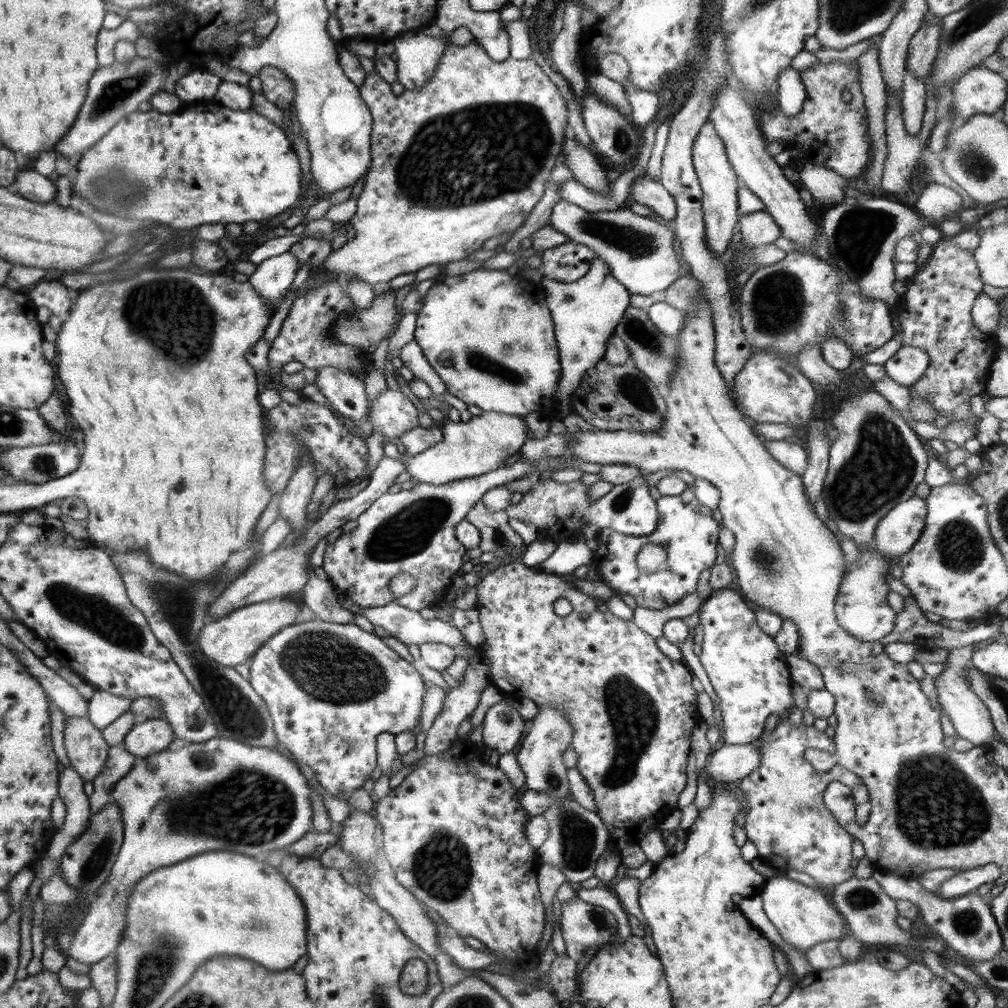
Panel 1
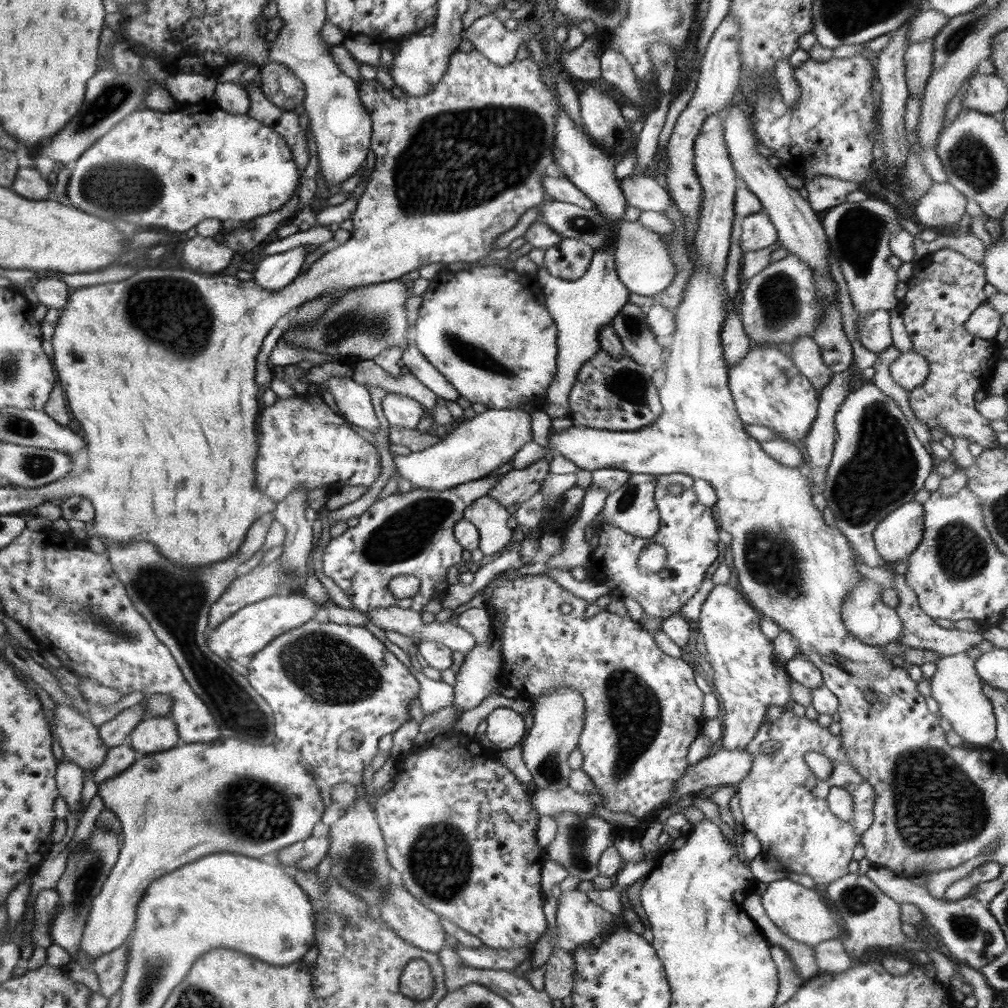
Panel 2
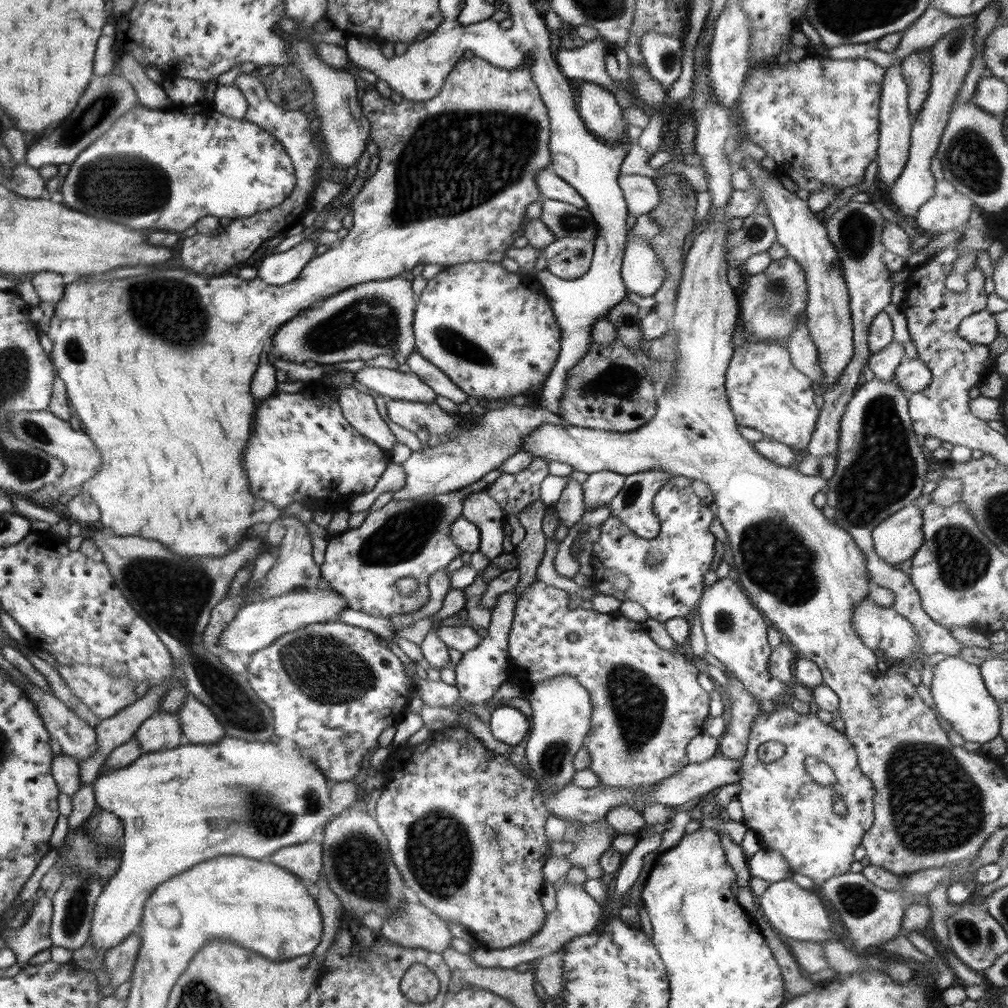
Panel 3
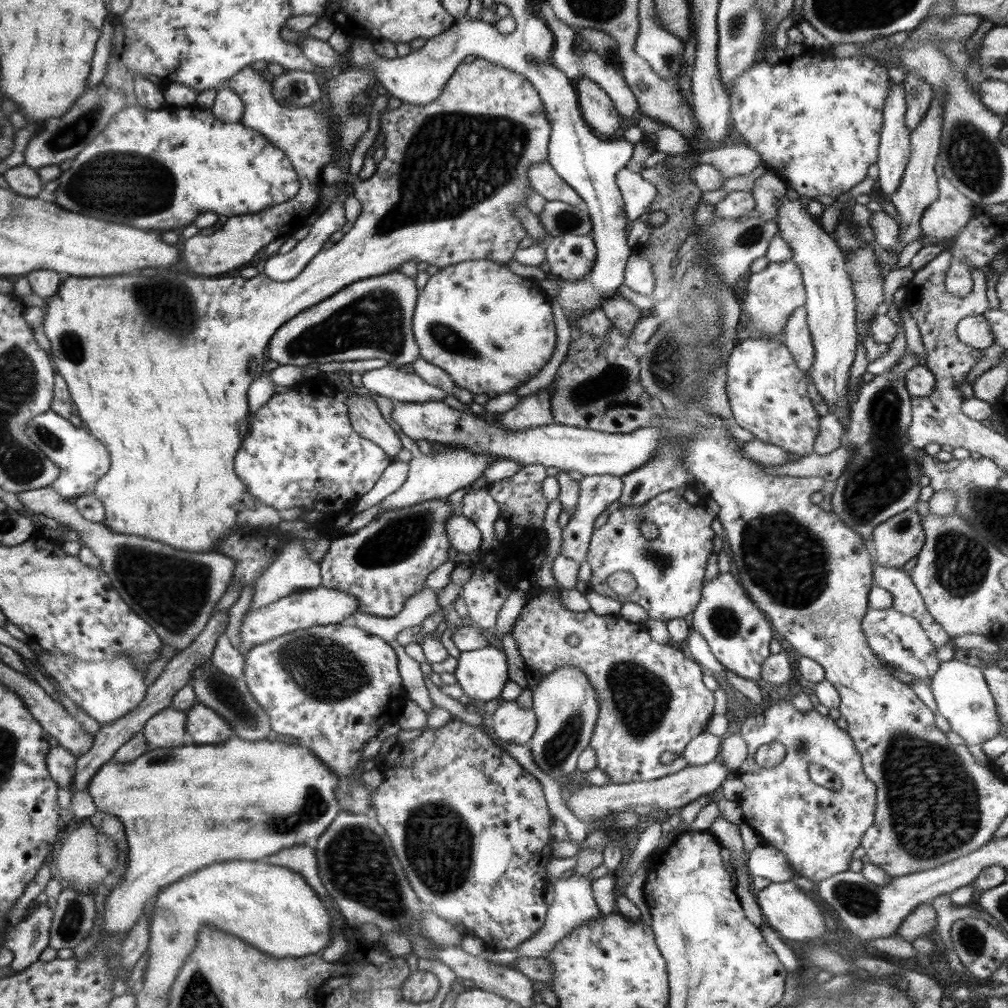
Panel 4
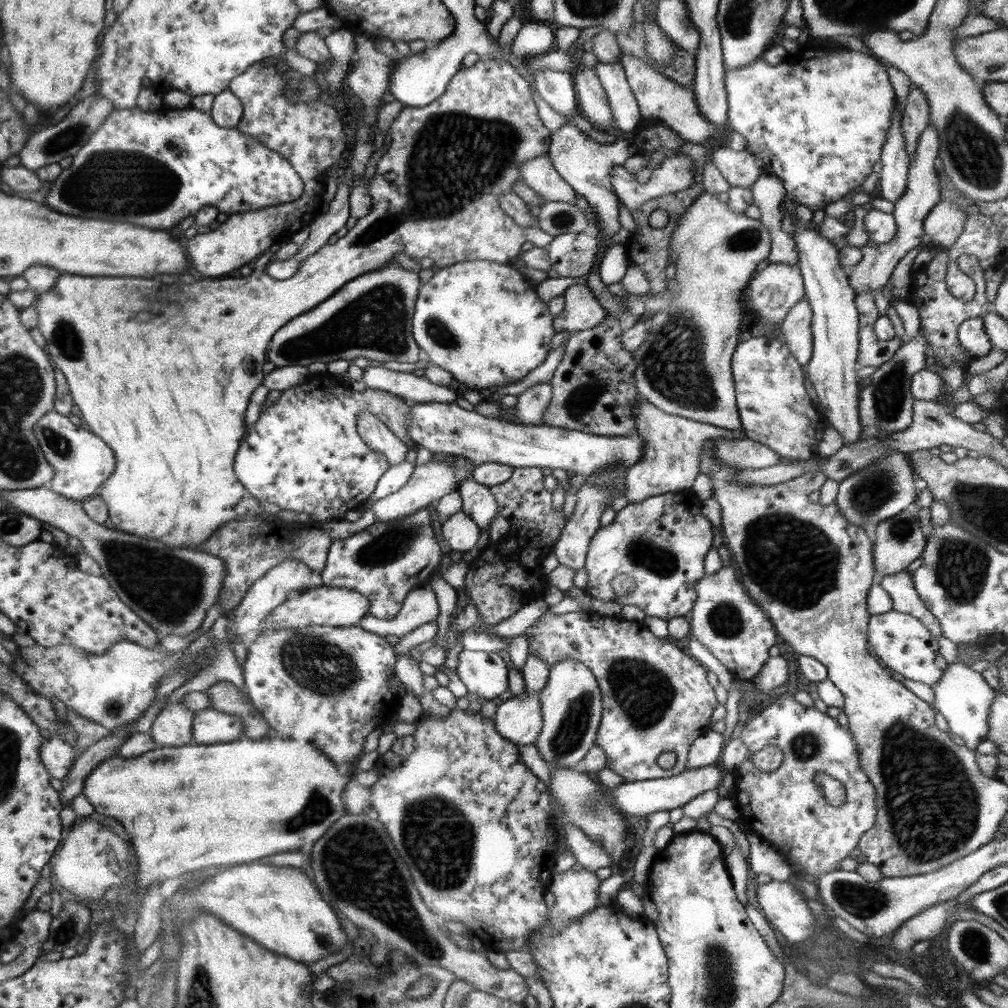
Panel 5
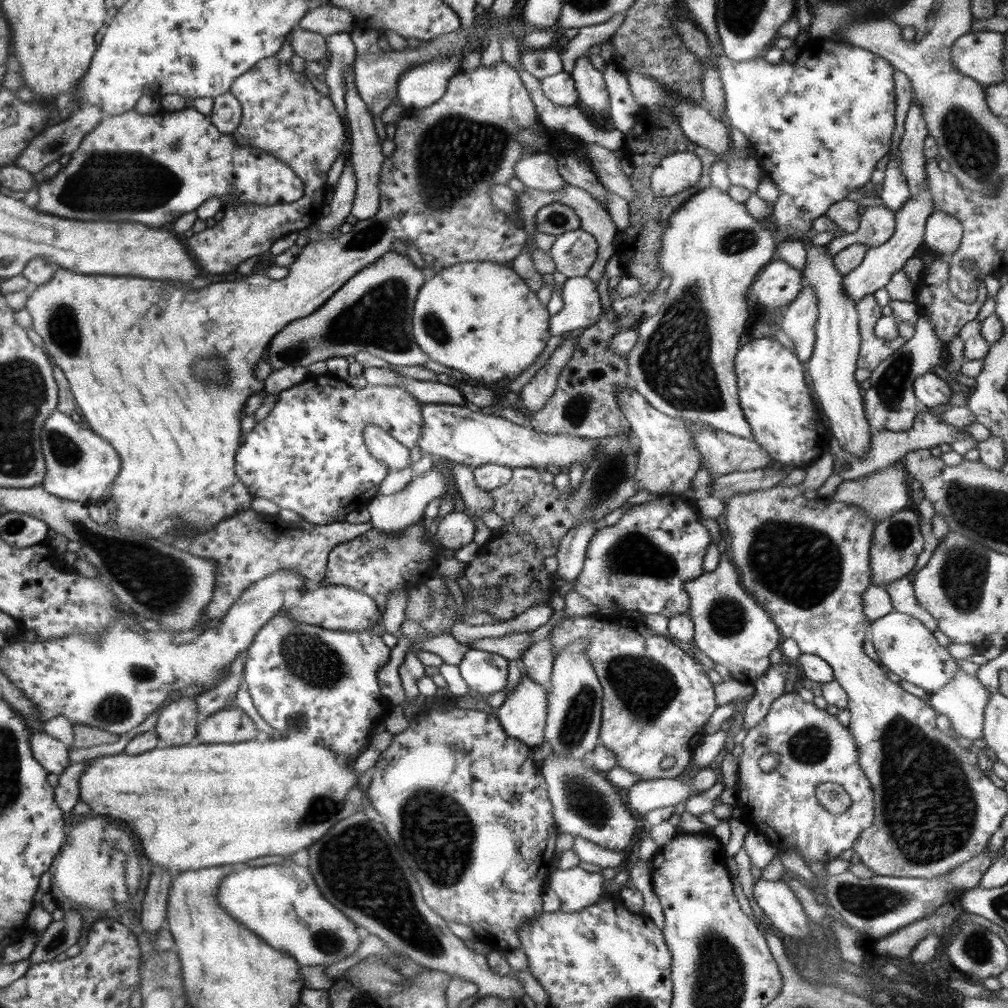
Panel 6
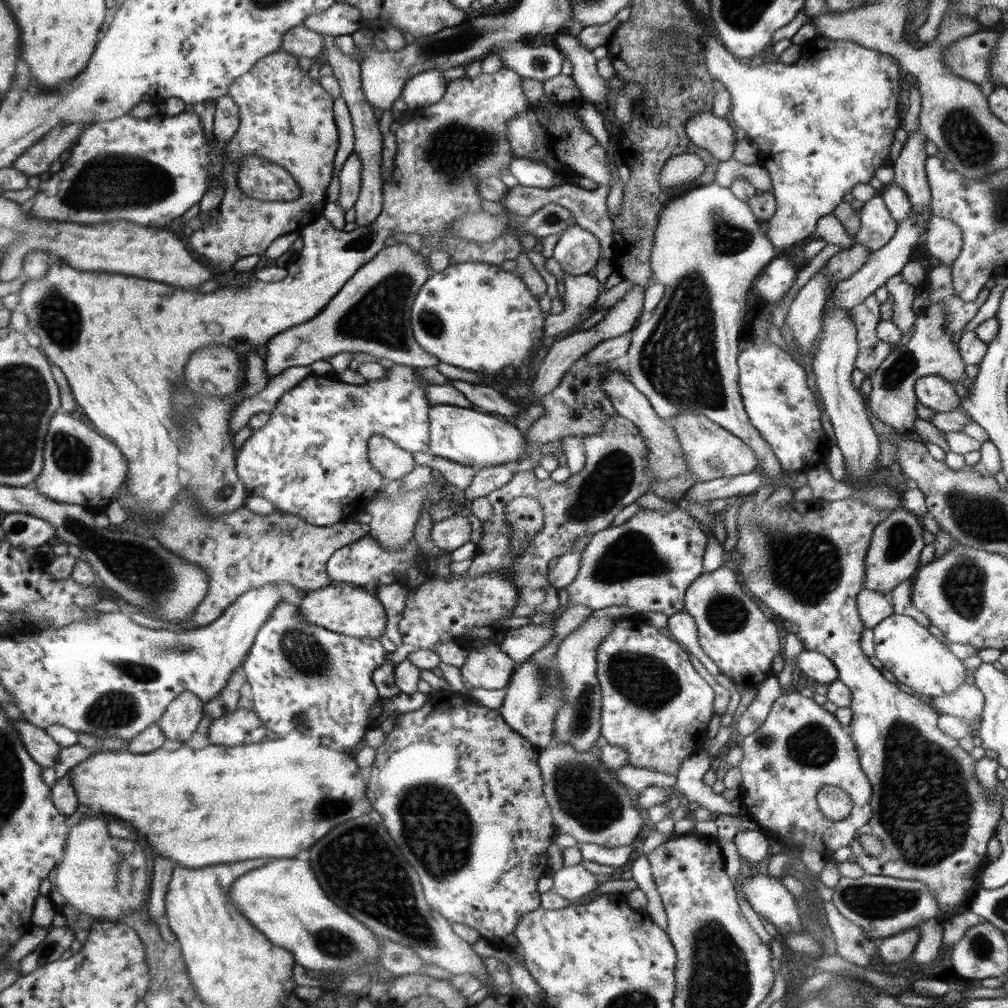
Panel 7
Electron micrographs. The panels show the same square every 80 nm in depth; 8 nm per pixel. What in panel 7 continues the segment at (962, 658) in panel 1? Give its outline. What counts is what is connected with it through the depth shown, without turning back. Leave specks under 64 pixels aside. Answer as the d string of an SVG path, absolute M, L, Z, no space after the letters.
M963 682L952 695L932 700L932 706L940 714L949 714L964 721L978 724L985 706L984 695L975 684Z

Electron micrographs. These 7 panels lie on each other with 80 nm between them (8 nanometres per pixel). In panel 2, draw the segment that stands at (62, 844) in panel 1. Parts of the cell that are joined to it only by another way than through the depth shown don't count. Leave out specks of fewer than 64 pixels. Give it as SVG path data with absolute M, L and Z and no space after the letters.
M63 760L57 763L55 779L59 796L69 804L72 813L80 812L80 792L85 772L72 761Z

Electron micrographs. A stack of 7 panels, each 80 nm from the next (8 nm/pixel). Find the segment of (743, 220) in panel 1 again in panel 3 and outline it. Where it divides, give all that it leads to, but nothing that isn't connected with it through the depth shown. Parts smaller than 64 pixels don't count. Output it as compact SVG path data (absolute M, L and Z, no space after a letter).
M764 212L748 216L741 229L727 234L726 262L730 268L741 267L749 256L766 252L776 241L776 229Z

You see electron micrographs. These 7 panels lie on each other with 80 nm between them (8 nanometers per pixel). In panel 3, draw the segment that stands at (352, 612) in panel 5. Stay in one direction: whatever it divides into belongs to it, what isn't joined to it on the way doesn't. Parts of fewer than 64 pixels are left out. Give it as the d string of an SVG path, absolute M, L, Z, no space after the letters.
M317 588L314 592L291 591L268 600L254 600L237 611L230 625L220 635L219 642L224 648L243 659L248 659L254 652L270 646L282 635L306 628L310 624L327 623L338 619L343 610L348 609L347 600L331 589Z

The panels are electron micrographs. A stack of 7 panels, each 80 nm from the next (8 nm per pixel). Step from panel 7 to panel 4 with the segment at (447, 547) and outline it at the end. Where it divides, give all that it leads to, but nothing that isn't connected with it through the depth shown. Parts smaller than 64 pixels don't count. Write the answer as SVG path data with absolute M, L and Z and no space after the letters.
M452 515L445 526L446 534L452 550L458 553L473 553L481 547L481 532L478 527L464 515Z

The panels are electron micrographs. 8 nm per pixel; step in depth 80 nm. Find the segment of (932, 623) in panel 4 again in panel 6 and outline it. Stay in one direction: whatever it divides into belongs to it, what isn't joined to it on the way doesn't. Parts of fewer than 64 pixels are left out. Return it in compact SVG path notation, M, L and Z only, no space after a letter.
M902 576L902 578L886 585L885 590L890 596L894 611L916 618L932 633L934 630L939 630L938 621L927 610L918 605L914 585L910 582L910 578Z

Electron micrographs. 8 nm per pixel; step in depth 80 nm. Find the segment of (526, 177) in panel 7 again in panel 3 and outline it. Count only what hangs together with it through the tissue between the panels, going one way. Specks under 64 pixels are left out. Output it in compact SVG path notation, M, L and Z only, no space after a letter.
M548 169L539 170L535 174L535 181L545 199L567 202L567 204L572 204L577 208L588 206L575 188L572 188L565 180Z

